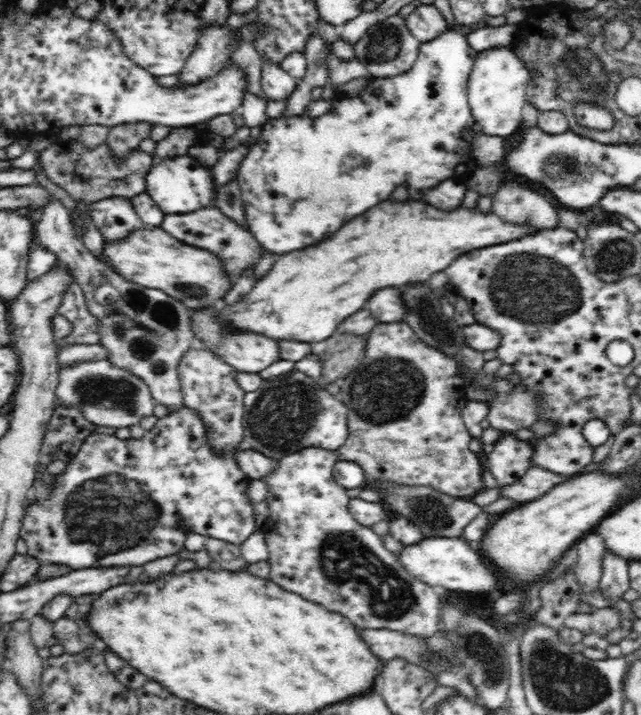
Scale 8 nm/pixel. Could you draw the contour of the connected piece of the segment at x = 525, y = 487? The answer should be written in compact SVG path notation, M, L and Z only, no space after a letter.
M531 466L518 482L497 487L503 496L522 504L544 496L546 492L550 492L550 488L554 488L566 480L570 480L570 475L556 474L539 466Z

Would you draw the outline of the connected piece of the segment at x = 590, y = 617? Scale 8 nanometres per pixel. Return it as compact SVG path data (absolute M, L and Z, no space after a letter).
M609 606L602 609L593 608L590 614L570 614L564 620L564 627L576 629L584 635L595 632L604 638L621 625L620 613L616 608Z

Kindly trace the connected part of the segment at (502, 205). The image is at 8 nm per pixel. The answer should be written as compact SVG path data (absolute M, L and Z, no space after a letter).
M510 178L510 180L502 180L506 184L500 186L500 192L496 192L494 200L492 200L492 210L506 222L510 224L530 224L534 230L554 230L558 228L558 214L556 210L552 208L552 204L536 190L520 184L525 182L520 179Z

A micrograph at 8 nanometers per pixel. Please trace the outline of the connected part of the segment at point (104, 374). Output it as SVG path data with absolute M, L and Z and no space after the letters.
M107 358L82 360L70 366L58 366L56 396L58 405L78 405L78 409L82 409L84 417L91 423L114 426L116 429L139 424L142 418L153 414L156 406L150 387L141 378L114 366Z

